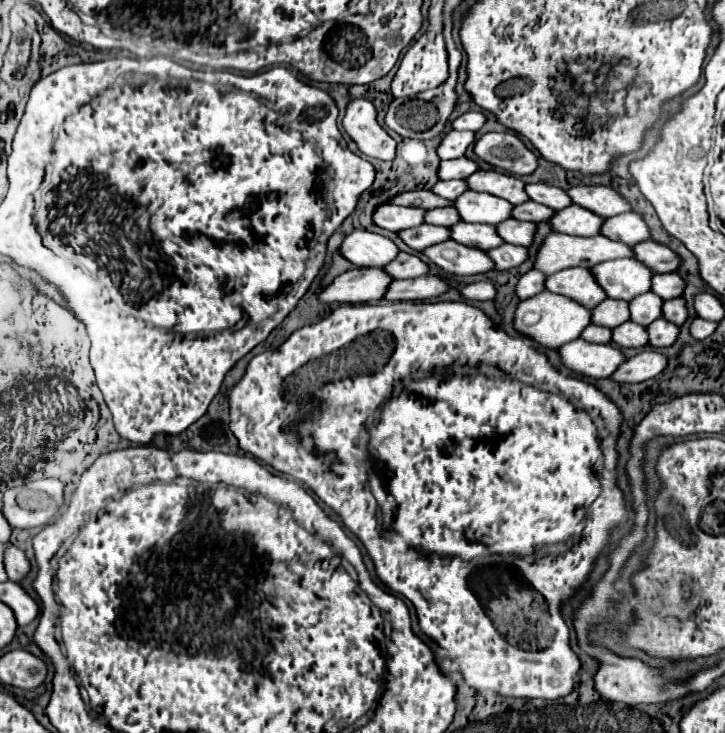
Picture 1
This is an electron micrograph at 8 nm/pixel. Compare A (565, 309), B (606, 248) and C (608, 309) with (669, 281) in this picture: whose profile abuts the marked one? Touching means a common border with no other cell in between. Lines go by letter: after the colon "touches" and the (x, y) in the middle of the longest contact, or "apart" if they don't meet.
A: apart
B: apart
C: apart

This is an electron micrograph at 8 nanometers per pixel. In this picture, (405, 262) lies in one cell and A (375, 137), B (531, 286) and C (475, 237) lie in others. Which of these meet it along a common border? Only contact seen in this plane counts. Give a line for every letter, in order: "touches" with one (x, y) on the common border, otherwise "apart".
A: apart
B: apart
C: apart

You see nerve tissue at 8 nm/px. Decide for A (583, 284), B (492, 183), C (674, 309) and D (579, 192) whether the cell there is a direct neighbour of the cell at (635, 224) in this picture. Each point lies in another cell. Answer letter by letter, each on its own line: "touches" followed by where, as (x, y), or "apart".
A: apart
B: apart
C: apart
D: touches (616, 214)

